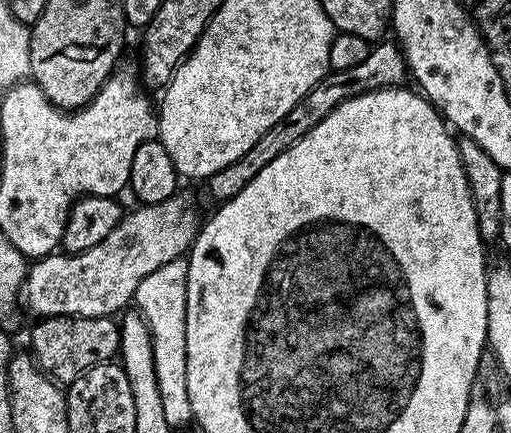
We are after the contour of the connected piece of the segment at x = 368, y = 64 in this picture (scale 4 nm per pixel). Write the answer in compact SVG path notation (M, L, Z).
M383 40L372 45L369 57L362 64L344 70L331 70L303 99L293 104L292 110L281 116L281 120L277 120L277 124L273 124L273 128L269 128L269 132L265 132L265 136L261 136L261 140L257 140L257 144L253 144L253 148L249 148L249 152L241 156L241 160L233 160L233 164L221 168L221 172L206 179L205 186L208 192L219 204L237 196L237 192L241 192L241 188L245 188L245 184L249 184L249 180L253 180L253 176L257 176L257 172L265 168L265 164L273 164L273 160L277 160L281 152L293 148L293 144L297 144L297 140L301 140L309 131L317 128L317 124L321 124L321 120L325 120L325 116L329 116L333 108L345 104L345 100L353 96L361 96L389 86L402 87L403 77L406 79L408 74L403 52L394 41Z

